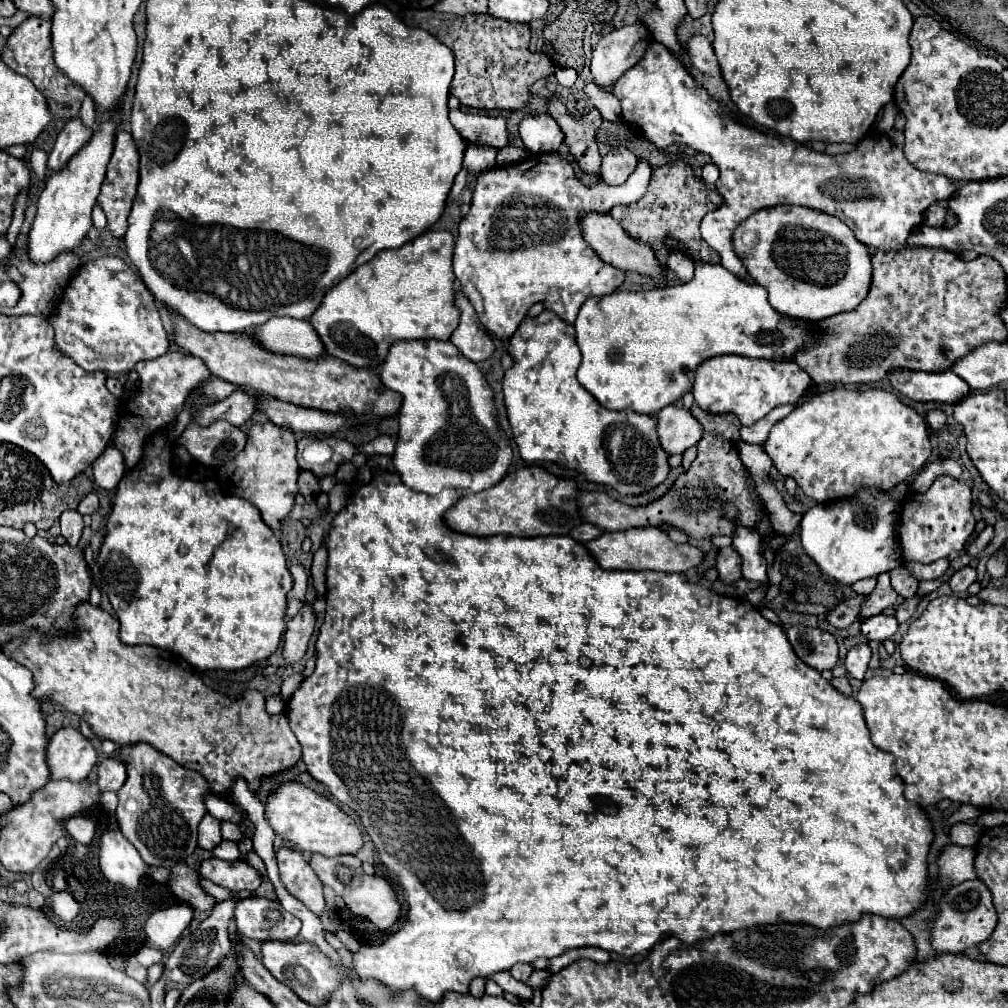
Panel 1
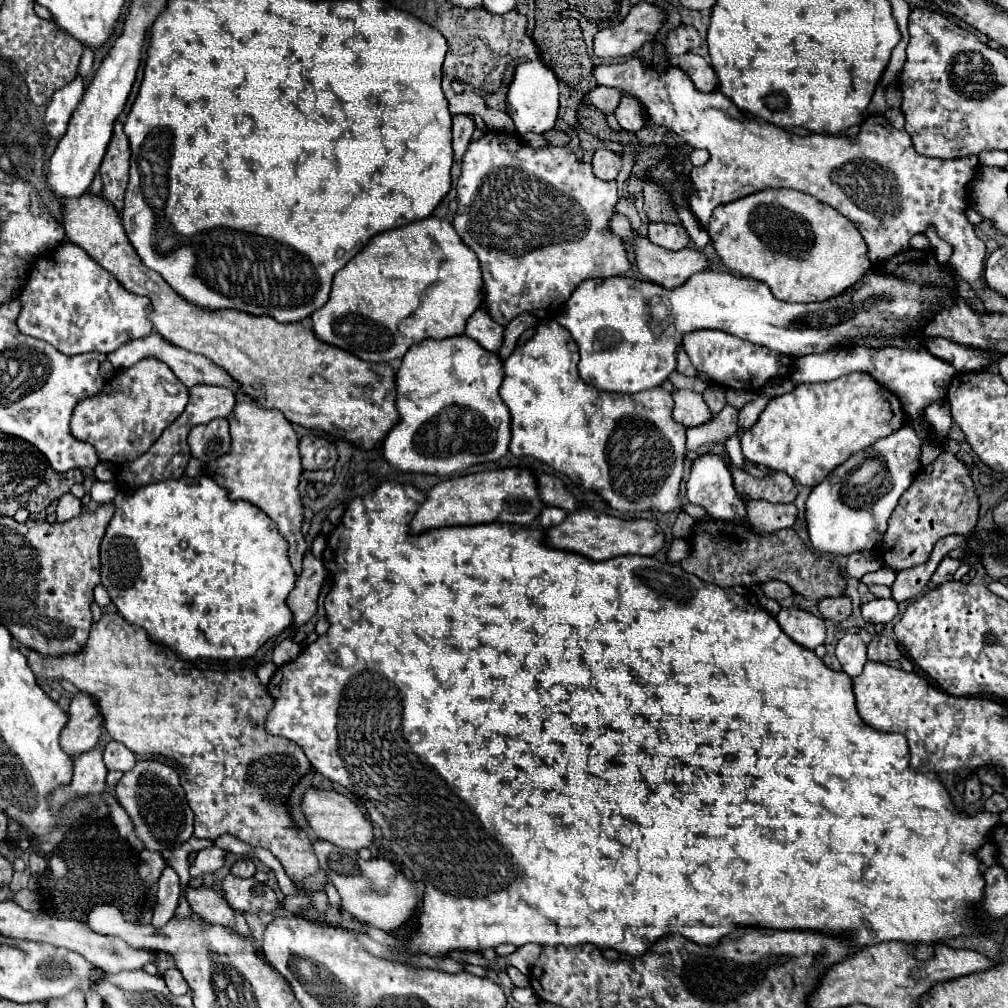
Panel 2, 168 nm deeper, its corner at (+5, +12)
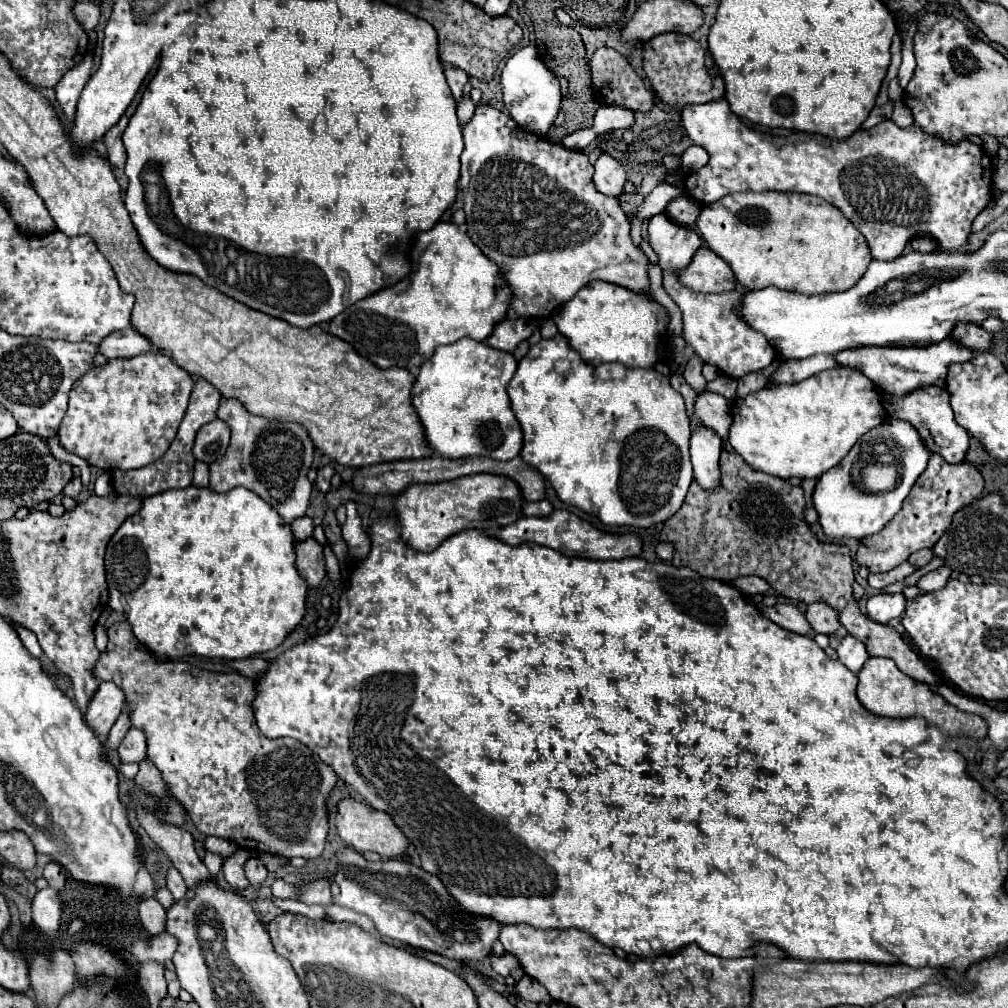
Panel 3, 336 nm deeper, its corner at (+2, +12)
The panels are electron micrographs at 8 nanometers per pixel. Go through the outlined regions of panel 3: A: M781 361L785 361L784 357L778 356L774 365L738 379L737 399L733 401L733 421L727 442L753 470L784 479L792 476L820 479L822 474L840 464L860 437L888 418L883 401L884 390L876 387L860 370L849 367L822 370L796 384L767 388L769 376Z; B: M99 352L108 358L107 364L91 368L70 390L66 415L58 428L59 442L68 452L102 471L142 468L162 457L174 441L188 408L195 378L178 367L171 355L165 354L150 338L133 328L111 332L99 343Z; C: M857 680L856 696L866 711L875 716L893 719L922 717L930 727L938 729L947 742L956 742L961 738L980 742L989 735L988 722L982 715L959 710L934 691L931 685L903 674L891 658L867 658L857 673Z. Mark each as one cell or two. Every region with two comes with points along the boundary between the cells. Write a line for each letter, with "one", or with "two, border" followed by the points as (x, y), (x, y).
A: two, border (766, 387), (764, 386), (754, 393), (749, 393), (737, 399)
B: two, border (164, 353), (149, 352), (134, 357), (108, 359)
C: one

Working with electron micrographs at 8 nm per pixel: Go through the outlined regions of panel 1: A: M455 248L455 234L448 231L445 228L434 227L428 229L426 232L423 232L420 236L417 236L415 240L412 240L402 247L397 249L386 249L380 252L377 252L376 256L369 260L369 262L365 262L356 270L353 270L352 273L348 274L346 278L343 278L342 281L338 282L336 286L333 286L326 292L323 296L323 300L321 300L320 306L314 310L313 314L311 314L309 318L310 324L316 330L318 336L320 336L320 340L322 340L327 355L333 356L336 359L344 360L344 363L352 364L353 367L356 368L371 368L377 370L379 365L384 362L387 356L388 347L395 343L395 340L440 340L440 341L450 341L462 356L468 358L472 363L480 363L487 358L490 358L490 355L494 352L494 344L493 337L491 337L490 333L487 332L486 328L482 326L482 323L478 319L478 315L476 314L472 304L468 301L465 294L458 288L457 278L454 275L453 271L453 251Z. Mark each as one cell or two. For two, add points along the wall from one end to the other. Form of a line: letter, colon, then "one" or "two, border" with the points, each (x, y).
A: two, border (457, 287), (453, 292), (452, 302), (459, 312), (458, 320), (448, 337), (449, 340)

